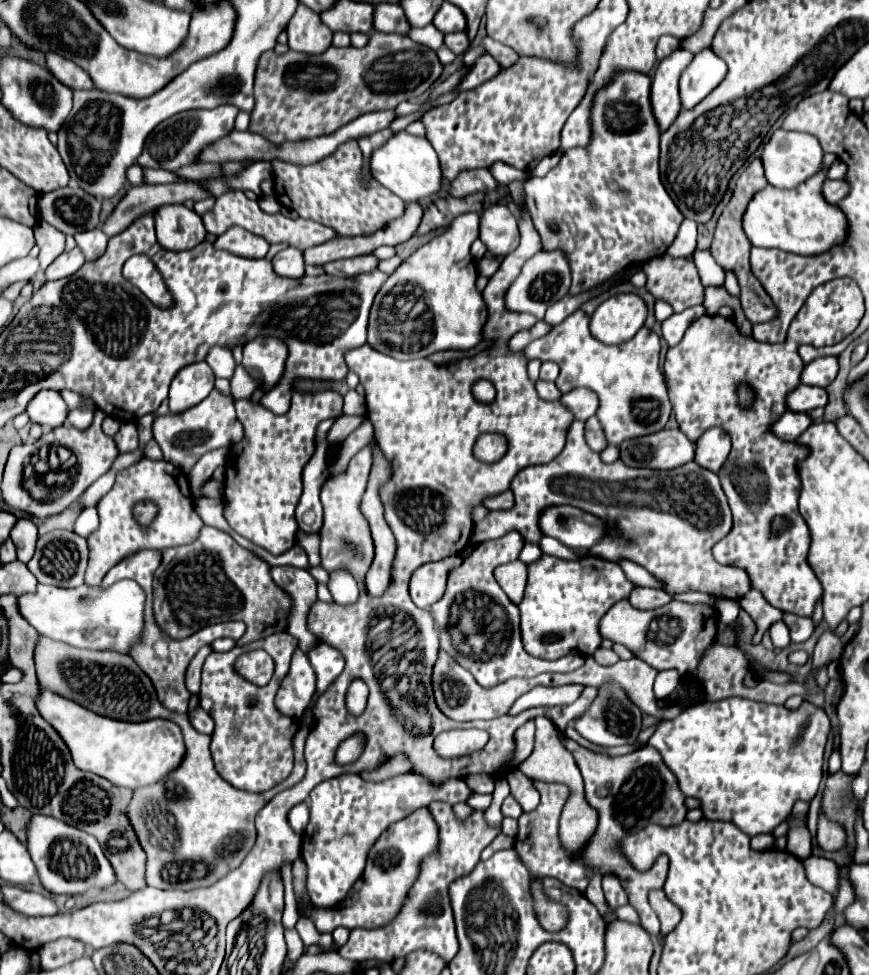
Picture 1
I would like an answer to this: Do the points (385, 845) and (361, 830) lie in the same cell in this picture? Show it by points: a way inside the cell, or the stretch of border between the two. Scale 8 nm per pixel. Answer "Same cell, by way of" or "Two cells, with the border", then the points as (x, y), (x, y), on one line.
Two cells, with the border (350, 888), (362, 876), (368, 850), (372, 847), (372, 844), (392, 824), (403, 820), (416, 810), (425, 808)

